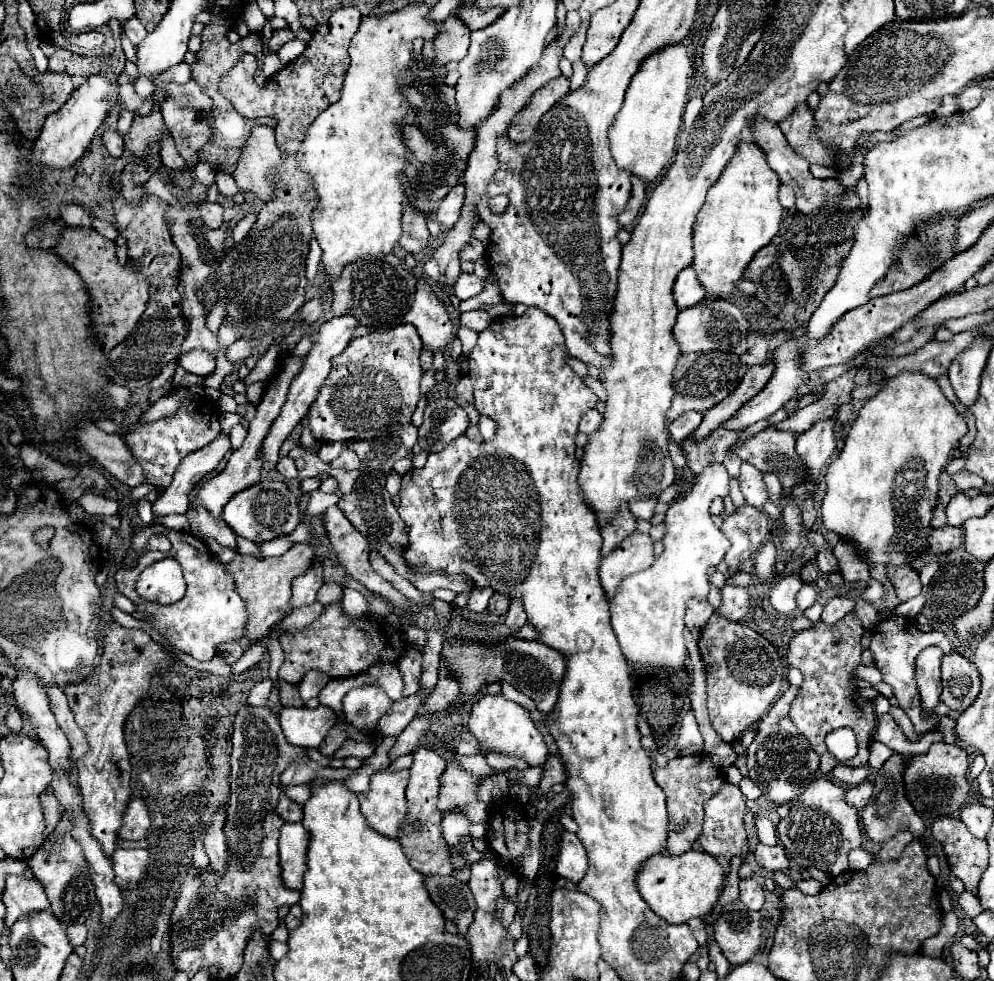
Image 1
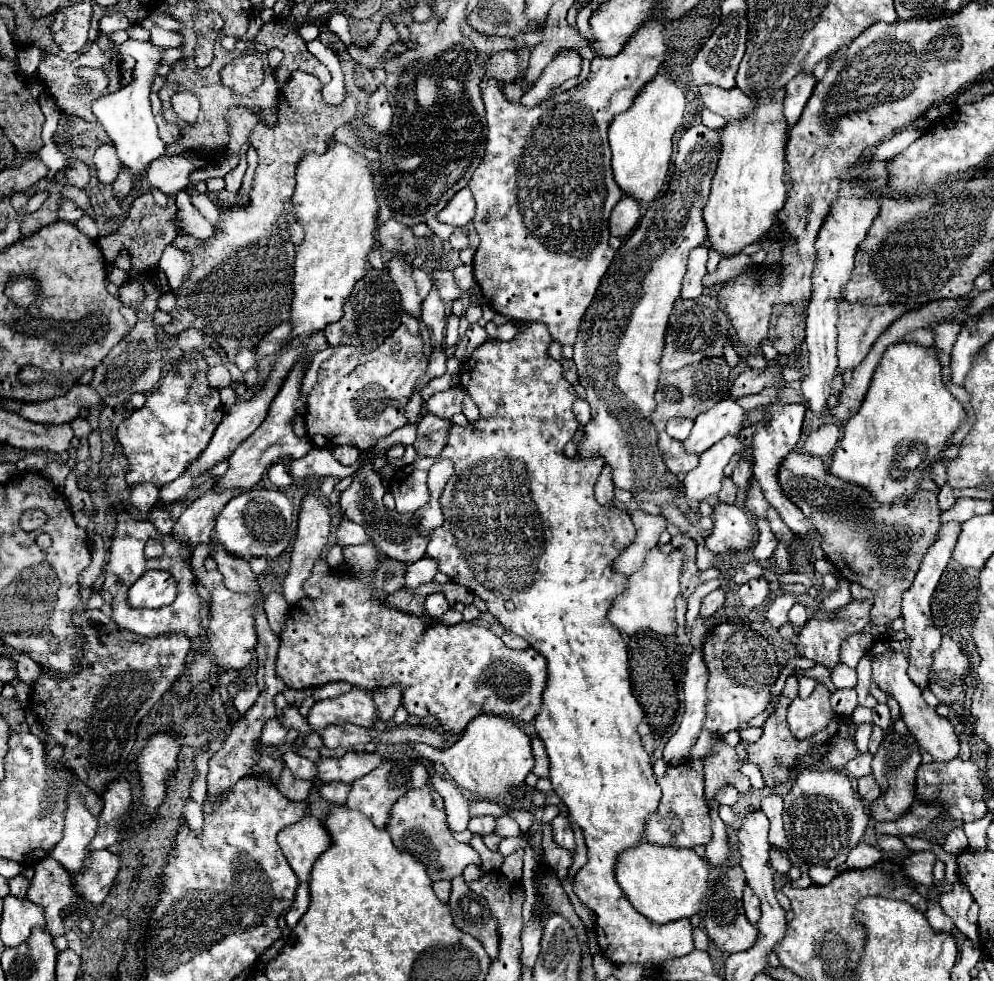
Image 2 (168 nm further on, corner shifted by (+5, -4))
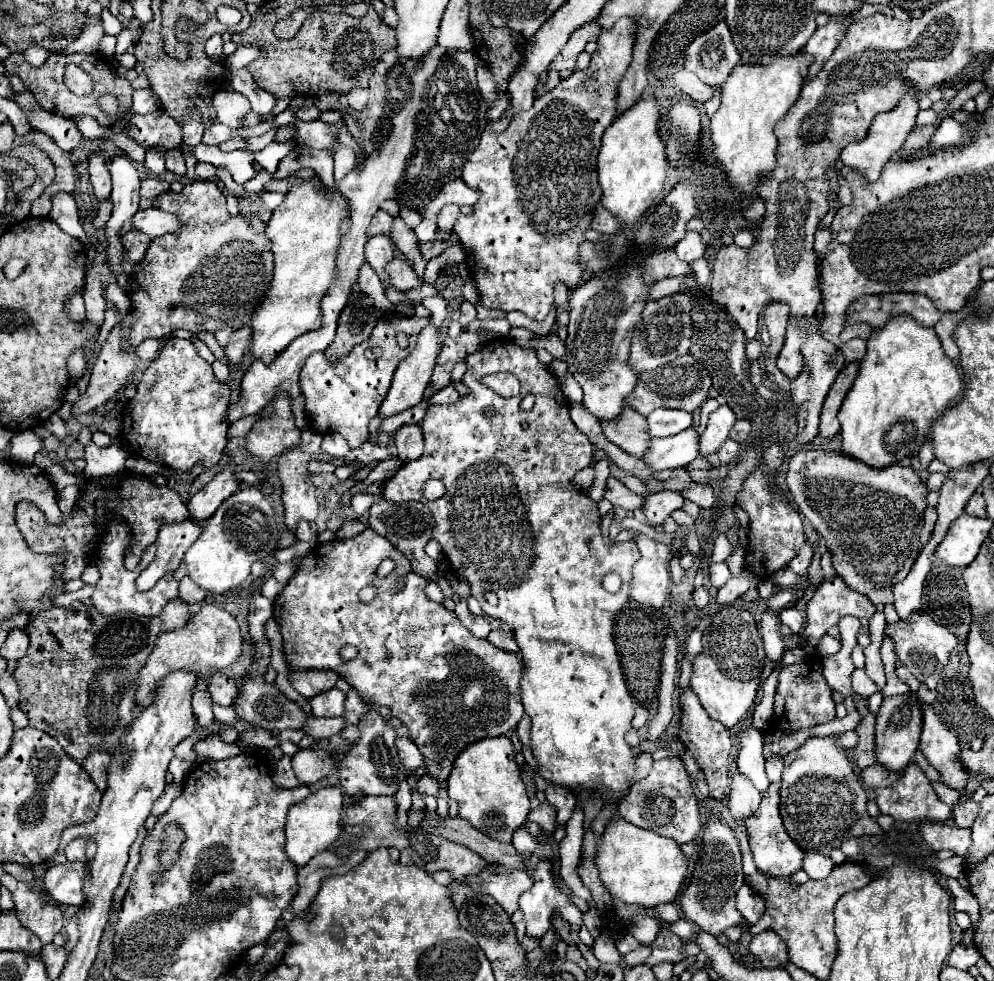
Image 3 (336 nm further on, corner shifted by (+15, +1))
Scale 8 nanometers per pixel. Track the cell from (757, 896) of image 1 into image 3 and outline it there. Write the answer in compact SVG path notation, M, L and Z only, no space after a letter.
M746 884L738 890L736 898L738 898L738 910L746 918L746 922L756 924L764 914L764 900Z

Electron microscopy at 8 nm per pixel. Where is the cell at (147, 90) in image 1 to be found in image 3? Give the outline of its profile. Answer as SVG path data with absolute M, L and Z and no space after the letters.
M150 87L134 90L132 94L132 109L135 113L146 115L158 111L160 102Z

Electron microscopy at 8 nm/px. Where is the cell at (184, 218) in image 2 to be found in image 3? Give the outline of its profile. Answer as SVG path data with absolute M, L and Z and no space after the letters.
M148 208L148 210L136 212L136 216L132 218L132 226L150 238L156 238L168 232L178 232L184 224L176 214L162 212L158 208Z

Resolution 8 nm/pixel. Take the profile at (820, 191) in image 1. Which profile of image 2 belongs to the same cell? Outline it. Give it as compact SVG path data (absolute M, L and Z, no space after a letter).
M700 85L698 91L704 105L728 121L746 117L754 109L754 101L748 95L744 95L738 87L722 89L714 85Z

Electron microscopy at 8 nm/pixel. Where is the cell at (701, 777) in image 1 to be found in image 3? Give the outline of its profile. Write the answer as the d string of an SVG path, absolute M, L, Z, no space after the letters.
M664 758L654 762L652 772L644 780L632 784L628 796L618 804L618 812L626 822L632 822L634 826L652 830L660 836L668 836L676 840L676 844L684 844L694 840L702 830L698 806L700 802L692 794L692 786L682 760Z

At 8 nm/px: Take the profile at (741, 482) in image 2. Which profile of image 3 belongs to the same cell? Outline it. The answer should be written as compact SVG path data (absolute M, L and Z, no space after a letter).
M726 440L726 442L722 444L722 448L718 450L718 458L720 458L720 462L722 462L722 464L730 464L730 462L734 462L736 456L738 456L738 450L740 450L740 444L738 444L738 442L734 442L734 440Z

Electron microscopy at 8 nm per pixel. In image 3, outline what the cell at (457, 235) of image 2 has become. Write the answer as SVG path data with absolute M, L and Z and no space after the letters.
M444 206L438 214L438 228L444 234L450 234L454 228L456 218L460 218L460 208L458 206Z

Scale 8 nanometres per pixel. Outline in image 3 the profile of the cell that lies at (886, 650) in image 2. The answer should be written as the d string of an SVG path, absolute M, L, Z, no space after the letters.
M922 704L922 736L920 750L926 760L940 772L942 782L954 790L962 790L968 782L968 772L958 764L956 754L960 752L958 738L940 722L932 706Z

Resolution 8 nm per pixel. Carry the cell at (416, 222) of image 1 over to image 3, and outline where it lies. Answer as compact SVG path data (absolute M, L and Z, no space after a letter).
M378 210L376 216L372 218L372 224L368 226L368 236L370 236L370 238L372 238L372 236L378 236L378 234L388 236L388 232L390 232L390 228L392 228L392 220L394 220L394 218L392 218L388 212Z

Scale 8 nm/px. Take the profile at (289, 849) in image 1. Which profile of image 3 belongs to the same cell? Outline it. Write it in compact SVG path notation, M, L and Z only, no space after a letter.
M320 788L306 800L294 804L288 812L284 834L284 852L296 864L304 866L312 856L328 850L340 836L340 812L342 812L342 792L338 788Z

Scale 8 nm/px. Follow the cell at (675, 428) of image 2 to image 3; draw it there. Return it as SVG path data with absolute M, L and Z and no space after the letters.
M656 408L648 416L648 424L650 424L650 436L664 438L664 436L674 436L674 434L686 430L692 424L692 416L684 410Z

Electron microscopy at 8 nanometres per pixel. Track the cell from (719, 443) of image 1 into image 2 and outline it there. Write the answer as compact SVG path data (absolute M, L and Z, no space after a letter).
M666 431L658 433L658 447L662 451L664 457L664 465L670 473L678 475L678 473L688 473L698 465L698 457L694 457L692 453L686 453L682 449L680 441L674 441L668 437Z

